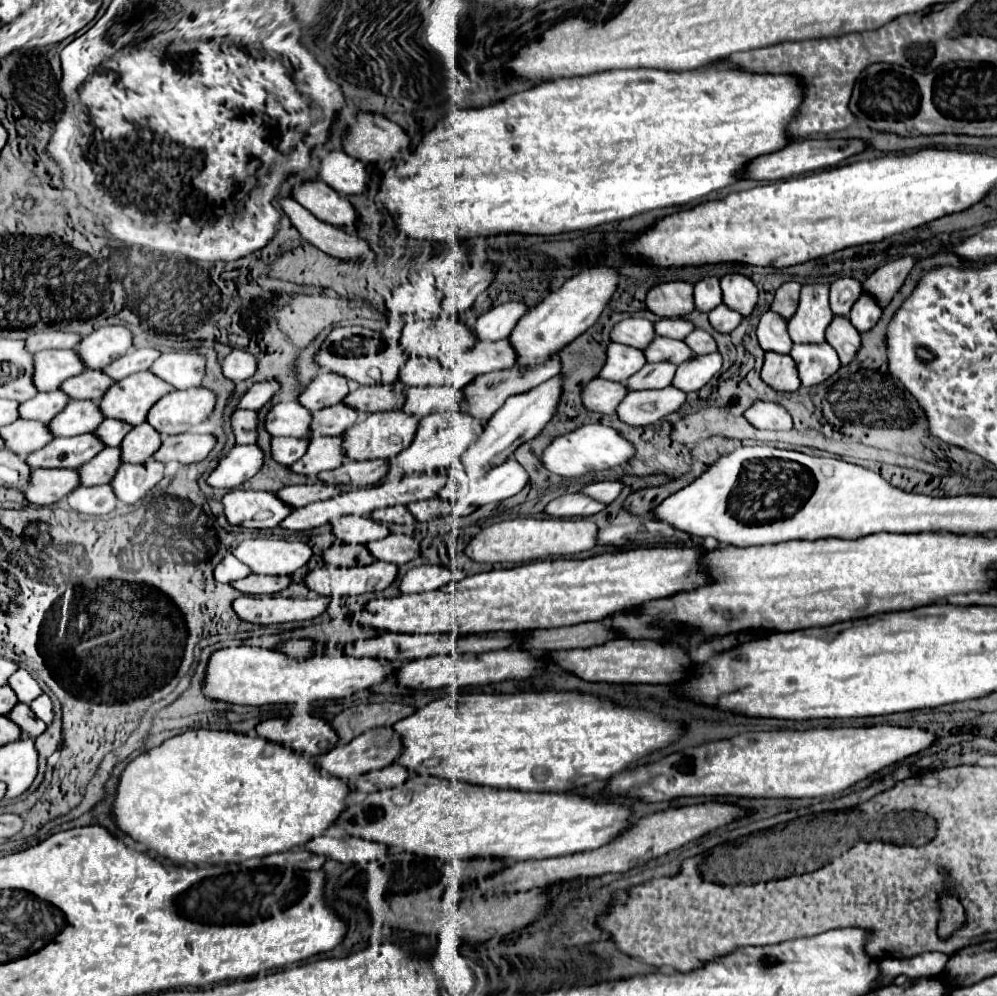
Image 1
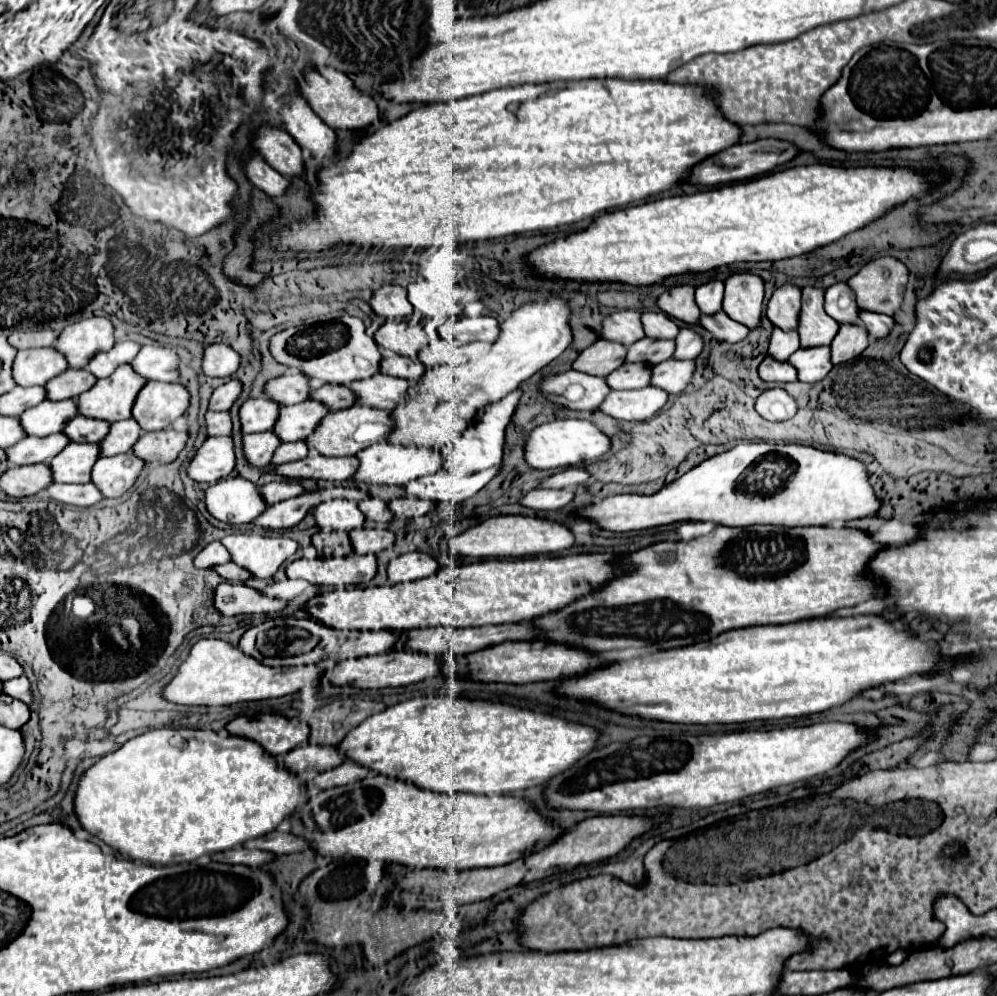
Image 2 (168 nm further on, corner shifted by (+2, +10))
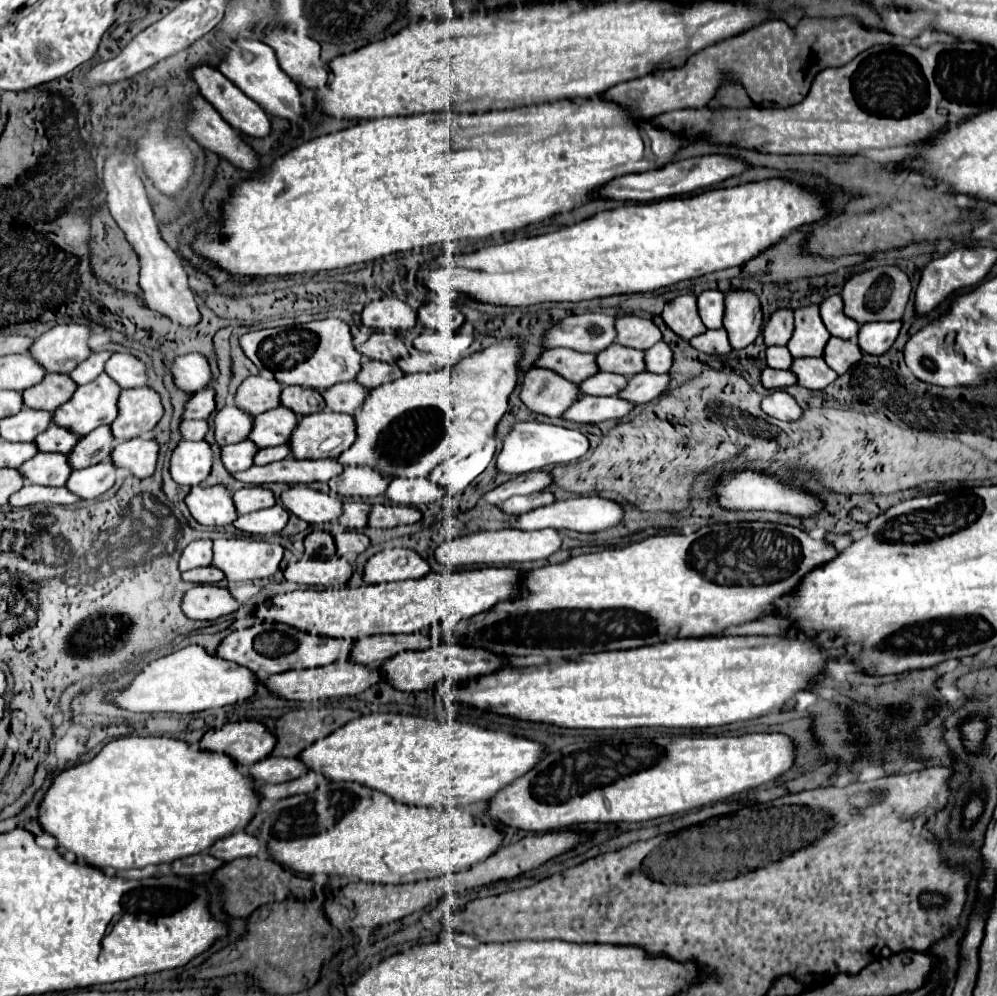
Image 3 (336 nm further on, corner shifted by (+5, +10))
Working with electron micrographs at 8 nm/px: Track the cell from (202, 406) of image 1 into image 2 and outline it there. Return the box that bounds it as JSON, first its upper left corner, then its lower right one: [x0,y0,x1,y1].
[133,381,189,431]

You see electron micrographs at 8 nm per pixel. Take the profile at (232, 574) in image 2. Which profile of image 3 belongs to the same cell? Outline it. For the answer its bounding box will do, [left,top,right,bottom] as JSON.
[182,567,224,583]

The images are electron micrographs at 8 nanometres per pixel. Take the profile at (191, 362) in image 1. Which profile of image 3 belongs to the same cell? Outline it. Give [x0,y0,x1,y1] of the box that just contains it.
[104,353,146,389]

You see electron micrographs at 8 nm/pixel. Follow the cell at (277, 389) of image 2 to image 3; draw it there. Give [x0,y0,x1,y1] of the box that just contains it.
[234,377,280,417]

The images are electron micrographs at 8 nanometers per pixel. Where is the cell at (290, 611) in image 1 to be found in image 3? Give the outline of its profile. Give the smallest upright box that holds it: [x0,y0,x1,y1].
[182,585,240,621]

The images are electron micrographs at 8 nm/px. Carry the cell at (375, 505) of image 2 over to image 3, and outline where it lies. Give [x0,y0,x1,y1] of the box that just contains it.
[336,503,368,529]

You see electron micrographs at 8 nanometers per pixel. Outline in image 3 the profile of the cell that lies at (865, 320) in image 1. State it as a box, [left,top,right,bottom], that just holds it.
[858,323,902,355]

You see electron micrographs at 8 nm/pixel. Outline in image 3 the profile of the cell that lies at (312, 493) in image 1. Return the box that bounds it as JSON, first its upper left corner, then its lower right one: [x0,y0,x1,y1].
[232,487,276,515]

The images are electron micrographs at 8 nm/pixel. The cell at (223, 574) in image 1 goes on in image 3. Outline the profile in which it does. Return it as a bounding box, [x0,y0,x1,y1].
[178,539,212,571]

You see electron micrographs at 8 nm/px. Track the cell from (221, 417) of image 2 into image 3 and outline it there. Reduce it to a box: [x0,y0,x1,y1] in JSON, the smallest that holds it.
[180,421,208,441]

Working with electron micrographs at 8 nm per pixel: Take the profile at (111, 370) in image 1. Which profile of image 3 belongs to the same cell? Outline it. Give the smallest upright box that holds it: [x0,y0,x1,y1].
[70,351,112,385]

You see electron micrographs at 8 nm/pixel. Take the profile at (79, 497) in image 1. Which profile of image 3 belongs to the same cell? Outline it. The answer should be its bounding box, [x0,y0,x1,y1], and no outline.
[10,483,80,507]

